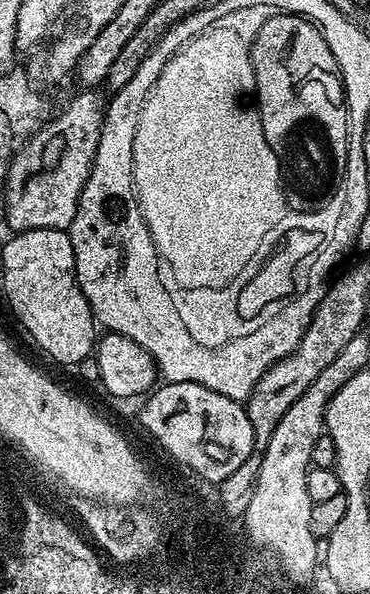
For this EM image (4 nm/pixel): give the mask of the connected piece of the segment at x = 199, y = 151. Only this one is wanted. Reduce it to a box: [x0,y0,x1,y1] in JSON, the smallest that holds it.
[130,26,279,284]

